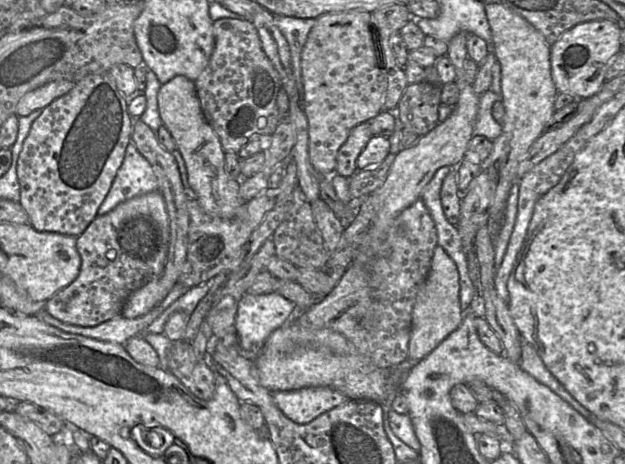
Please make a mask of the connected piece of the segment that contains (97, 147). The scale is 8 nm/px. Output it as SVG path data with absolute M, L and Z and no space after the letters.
M106 71L82 78L68 93L42 110L32 123L17 161L19 203L34 229L78 237L97 217L132 141L134 118L128 107L127 98L118 90L110 72Z

